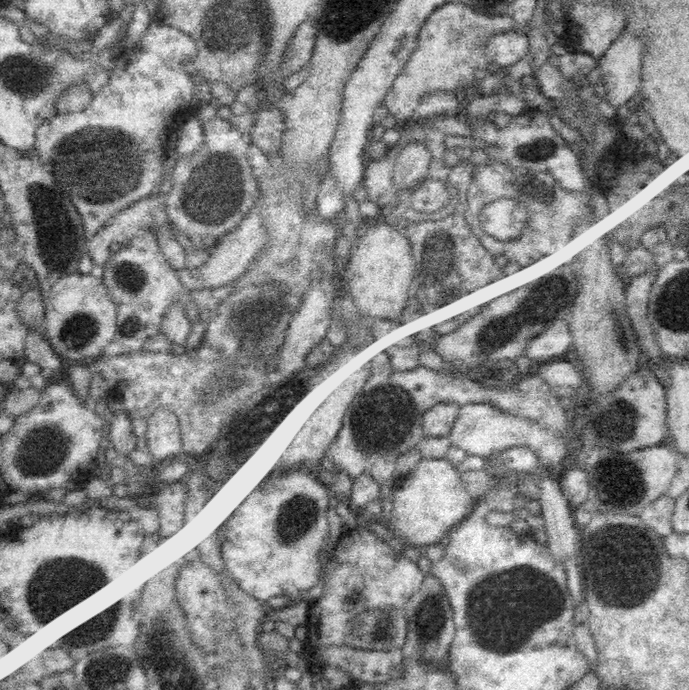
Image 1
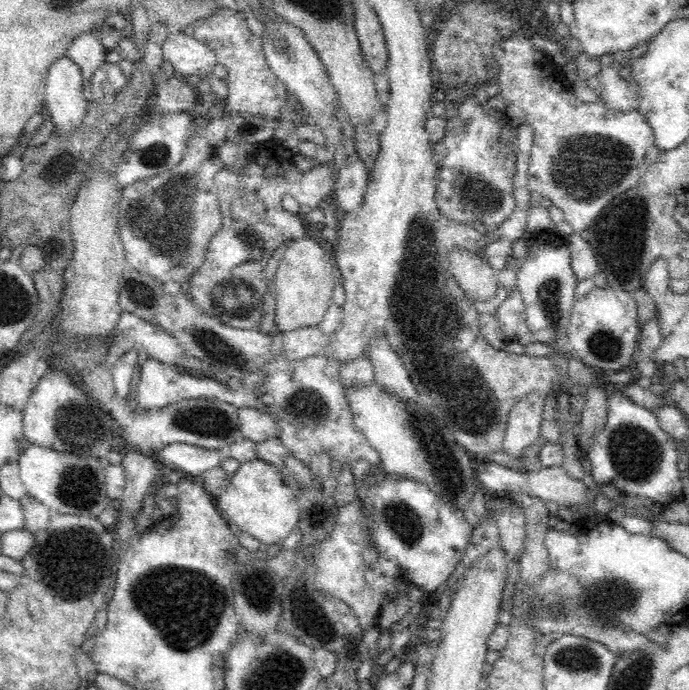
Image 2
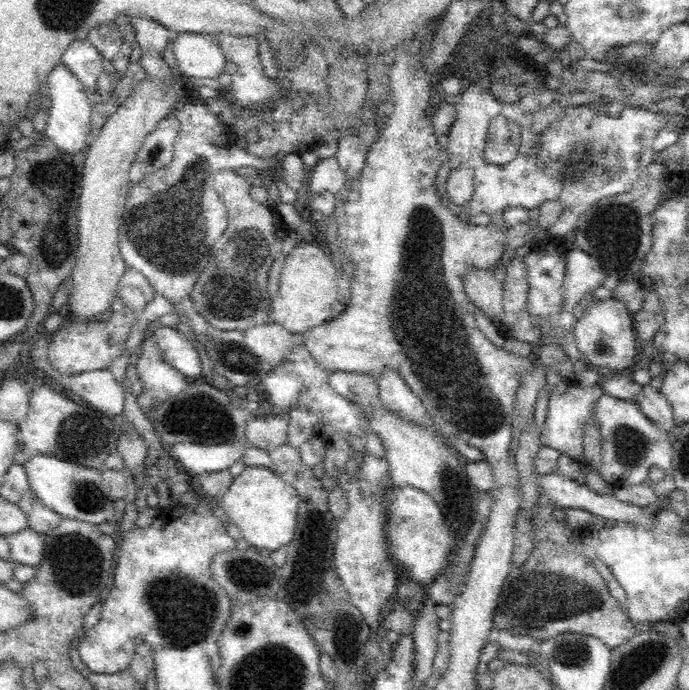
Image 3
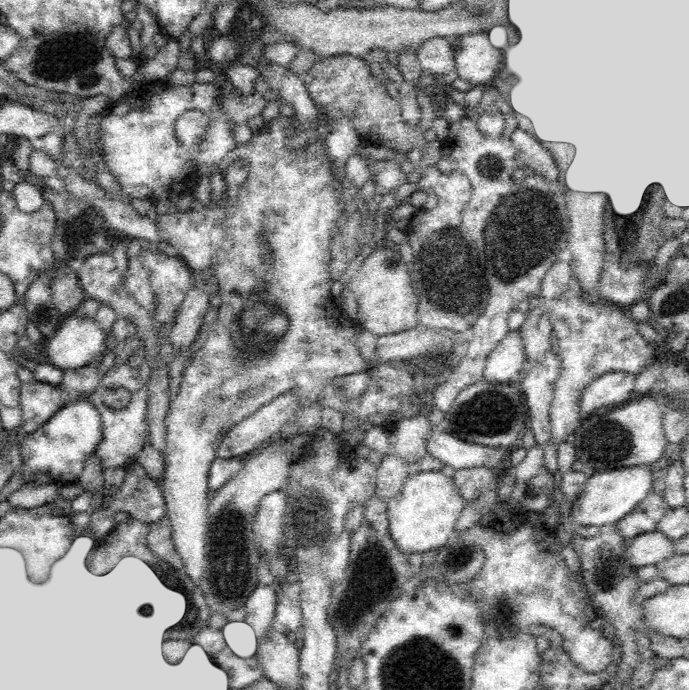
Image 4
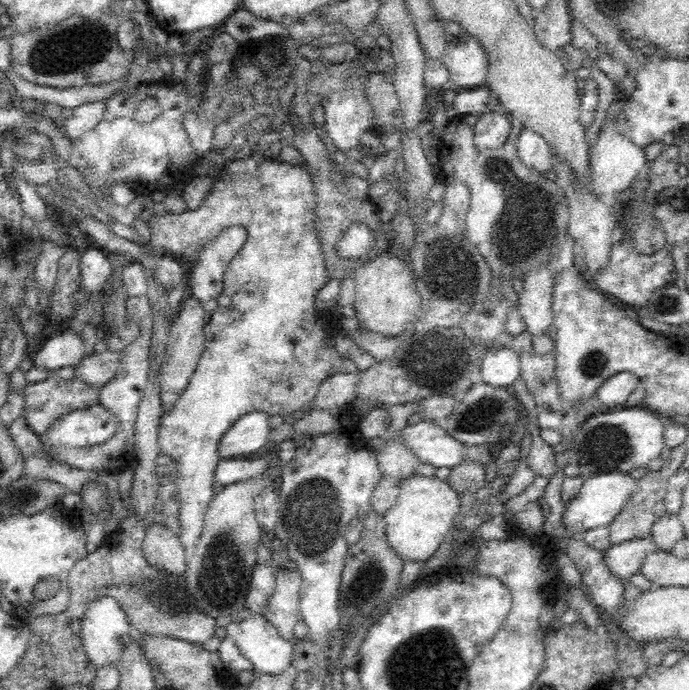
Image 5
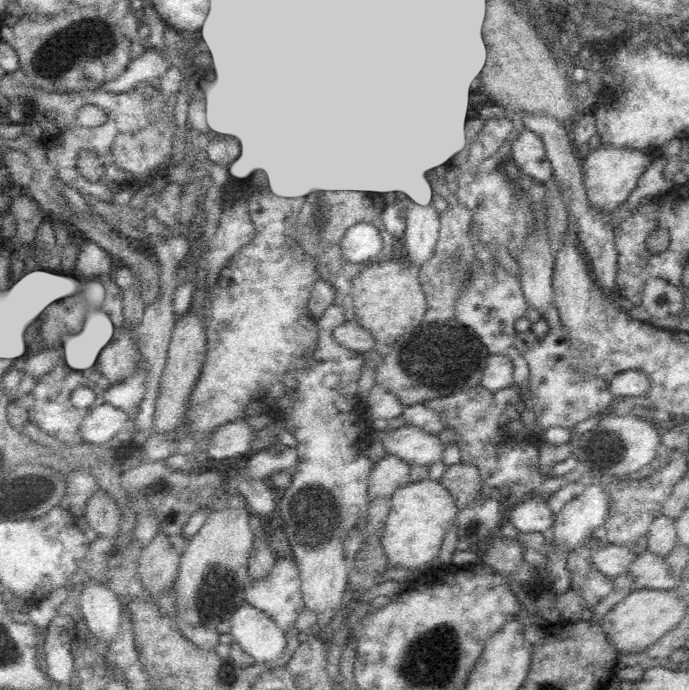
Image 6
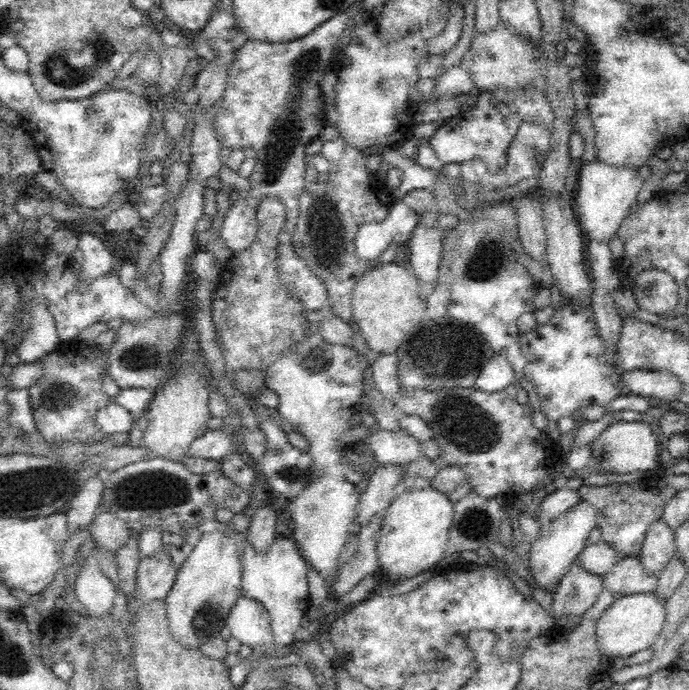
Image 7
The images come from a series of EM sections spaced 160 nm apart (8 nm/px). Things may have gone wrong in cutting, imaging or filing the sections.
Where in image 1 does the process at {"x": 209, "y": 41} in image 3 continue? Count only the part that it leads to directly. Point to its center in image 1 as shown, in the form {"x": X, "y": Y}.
{"x": 504, "y": 49}

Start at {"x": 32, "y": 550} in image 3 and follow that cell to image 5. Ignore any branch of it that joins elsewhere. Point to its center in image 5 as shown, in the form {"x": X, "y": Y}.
{"x": 623, "y": 560}

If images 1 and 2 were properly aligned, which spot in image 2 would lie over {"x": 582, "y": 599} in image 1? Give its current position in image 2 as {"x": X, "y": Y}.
{"x": 108, "y": 596}

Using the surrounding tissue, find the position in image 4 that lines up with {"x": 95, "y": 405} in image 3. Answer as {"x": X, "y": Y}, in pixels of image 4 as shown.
{"x": 593, "y": 405}

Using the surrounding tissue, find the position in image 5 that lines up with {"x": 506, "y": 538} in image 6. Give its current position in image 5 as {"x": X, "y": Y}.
{"x": 506, "y": 538}

